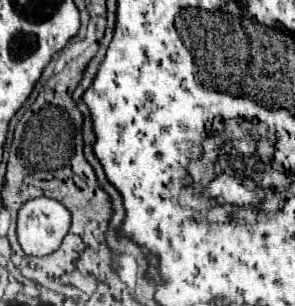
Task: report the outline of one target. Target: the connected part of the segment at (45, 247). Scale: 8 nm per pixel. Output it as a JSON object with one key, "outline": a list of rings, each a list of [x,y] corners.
{"outline":[[[36,197],[18,211],[18,241],[26,255],[44,257],[54,253],[70,229],[70,211],[50,199]]]}

